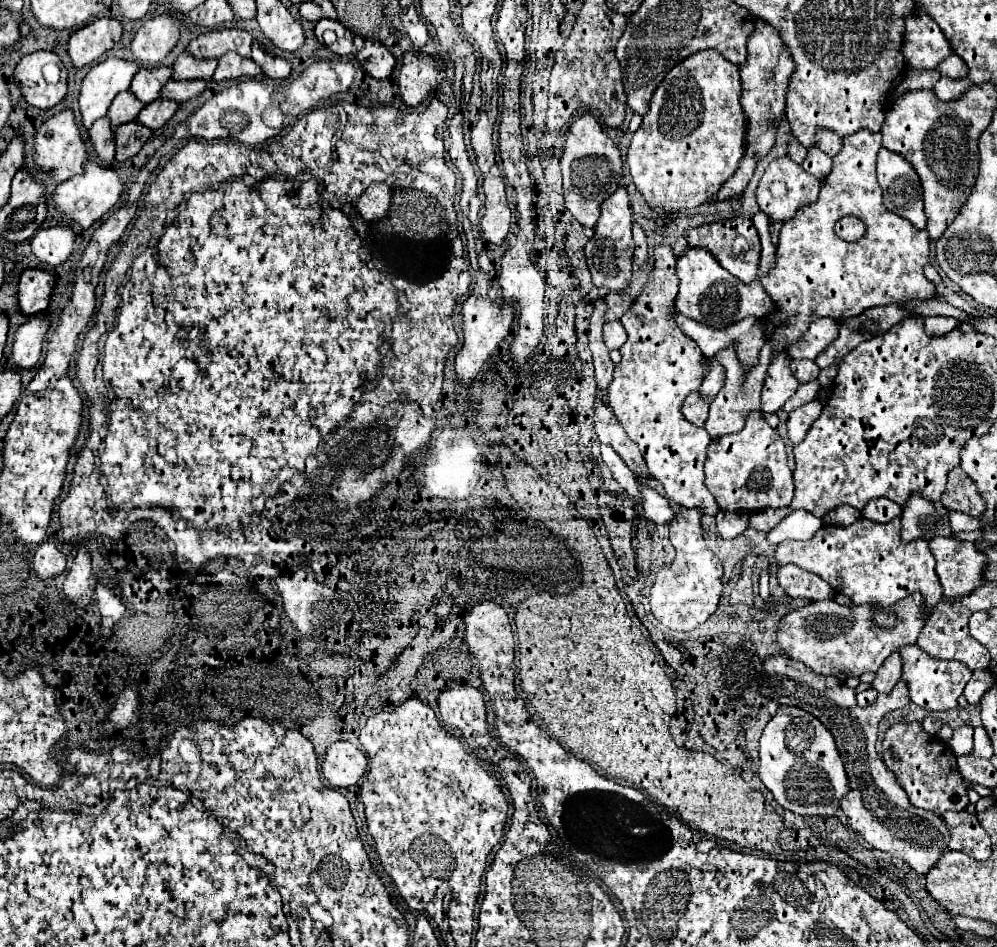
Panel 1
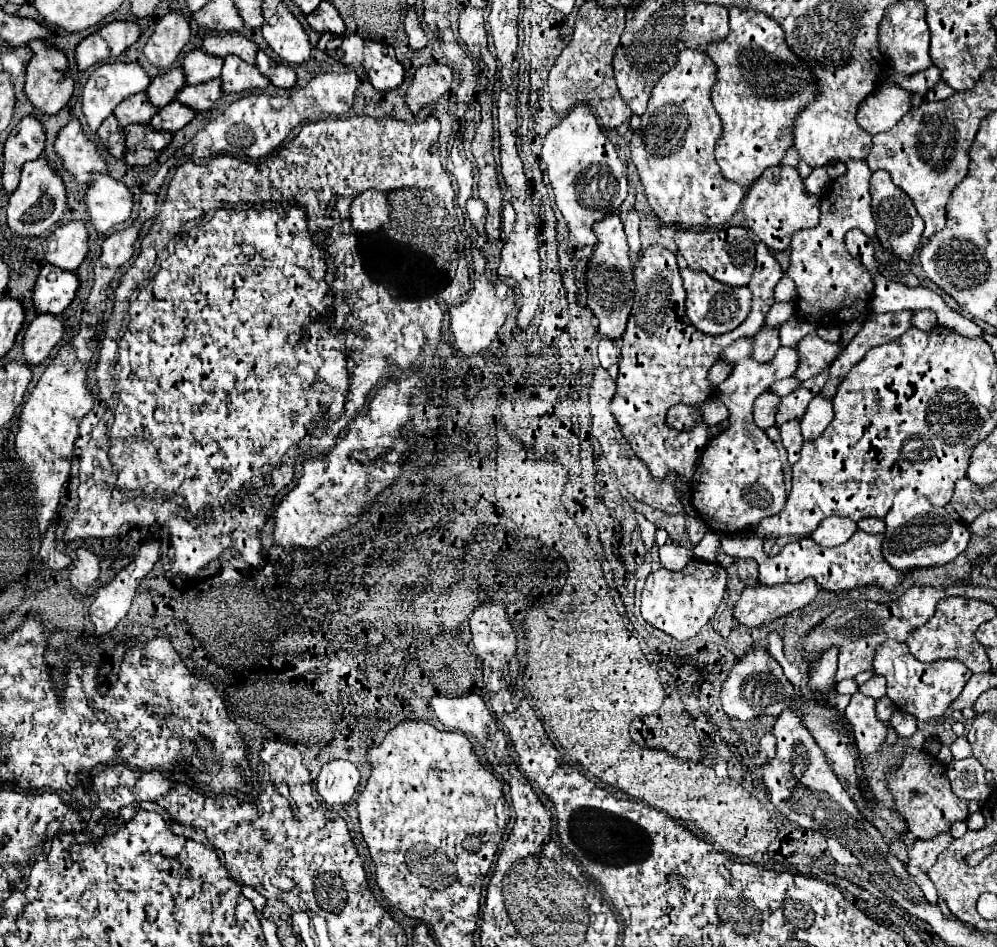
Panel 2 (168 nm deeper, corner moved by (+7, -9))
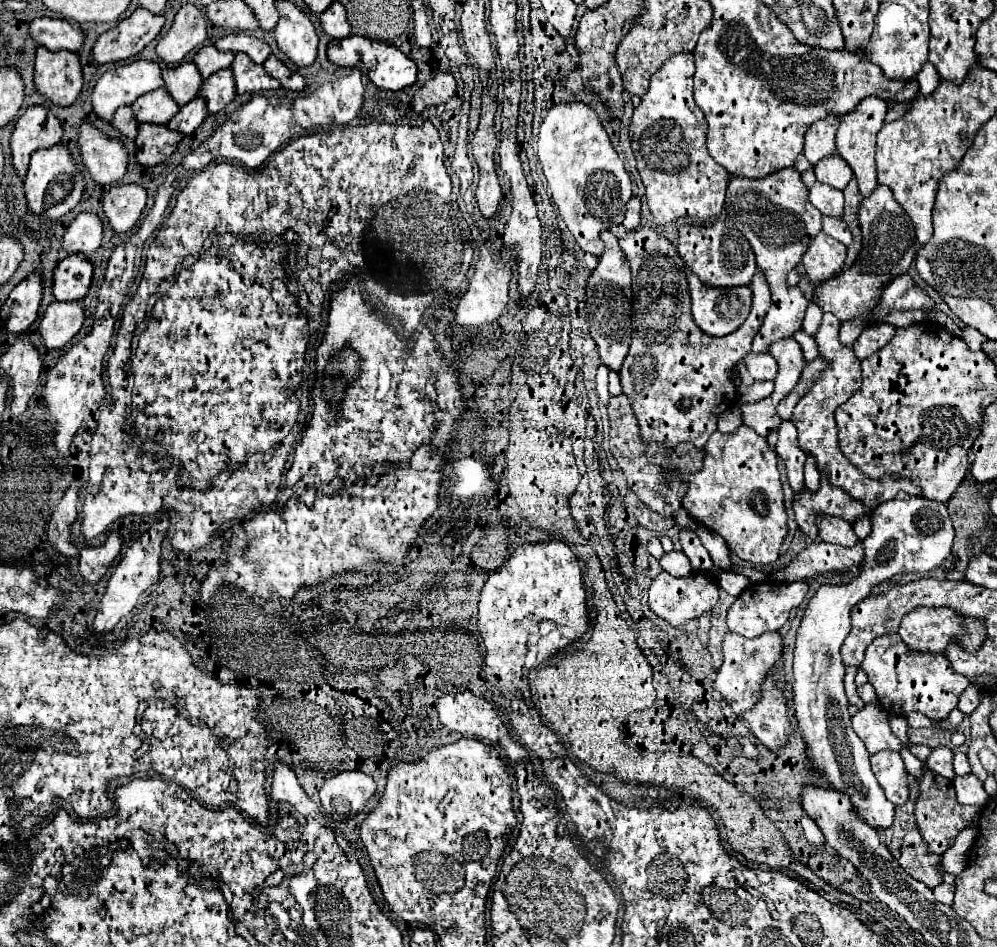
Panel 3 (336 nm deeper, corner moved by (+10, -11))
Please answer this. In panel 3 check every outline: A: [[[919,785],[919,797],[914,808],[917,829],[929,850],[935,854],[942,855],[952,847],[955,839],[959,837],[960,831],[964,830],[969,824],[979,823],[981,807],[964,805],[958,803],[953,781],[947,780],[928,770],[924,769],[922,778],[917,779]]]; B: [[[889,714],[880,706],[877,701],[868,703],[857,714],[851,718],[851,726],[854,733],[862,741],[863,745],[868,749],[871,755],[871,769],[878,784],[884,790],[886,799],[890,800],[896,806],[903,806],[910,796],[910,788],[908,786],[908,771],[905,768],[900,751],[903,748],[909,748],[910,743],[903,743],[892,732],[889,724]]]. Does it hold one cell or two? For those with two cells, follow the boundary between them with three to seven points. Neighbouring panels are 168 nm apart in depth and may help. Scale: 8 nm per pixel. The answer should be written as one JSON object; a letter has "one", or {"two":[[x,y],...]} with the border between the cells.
{"A":"one","B":{"two":[[899,751],[885,749],[871,755]]}}

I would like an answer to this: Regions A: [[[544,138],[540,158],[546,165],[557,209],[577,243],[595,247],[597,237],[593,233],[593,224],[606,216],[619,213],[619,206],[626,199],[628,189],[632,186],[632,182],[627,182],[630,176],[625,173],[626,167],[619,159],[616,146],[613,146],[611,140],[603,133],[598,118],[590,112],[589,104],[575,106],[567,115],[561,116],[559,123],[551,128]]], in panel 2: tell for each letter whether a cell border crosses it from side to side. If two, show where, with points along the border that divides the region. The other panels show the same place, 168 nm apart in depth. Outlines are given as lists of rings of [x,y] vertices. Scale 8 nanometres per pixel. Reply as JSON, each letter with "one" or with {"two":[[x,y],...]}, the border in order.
{"A":"one"}

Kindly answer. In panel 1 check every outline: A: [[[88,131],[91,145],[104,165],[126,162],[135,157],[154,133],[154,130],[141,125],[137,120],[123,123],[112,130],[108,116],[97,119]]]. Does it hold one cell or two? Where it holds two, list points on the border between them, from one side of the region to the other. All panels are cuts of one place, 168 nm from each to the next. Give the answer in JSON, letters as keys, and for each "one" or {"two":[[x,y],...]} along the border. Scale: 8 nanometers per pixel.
{"A":{"two":[[115,130],[115,146],[115,161]]}}

